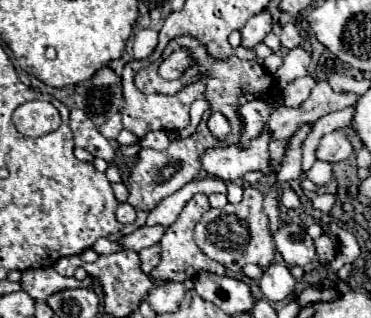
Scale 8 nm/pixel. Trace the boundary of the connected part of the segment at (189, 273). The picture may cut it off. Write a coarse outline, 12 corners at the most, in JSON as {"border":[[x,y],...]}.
{"border":[[194,194],[160,240],[152,278],[184,282],[224,266],[194,244],[196,222],[210,204]]}

